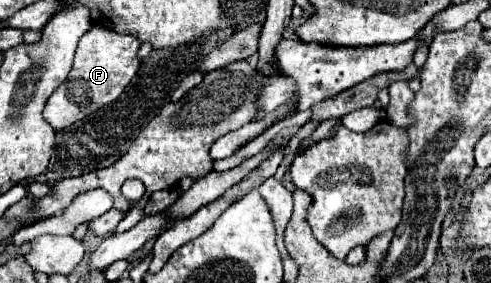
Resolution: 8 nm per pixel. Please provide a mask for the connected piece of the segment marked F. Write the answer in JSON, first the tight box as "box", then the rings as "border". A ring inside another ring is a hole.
{"box":[43,26,141,130],"border":[[[93,26],[79,40],[73,70],[69,72],[69,78],[47,100],[43,118],[55,130],[61,130],[85,118],[87,114],[99,110],[101,106],[117,100],[123,88],[131,82],[131,78],[139,70],[139,64],[141,64],[137,58],[139,46],[141,42],[135,36],[121,36],[115,30],[107,30],[105,26]]]}

